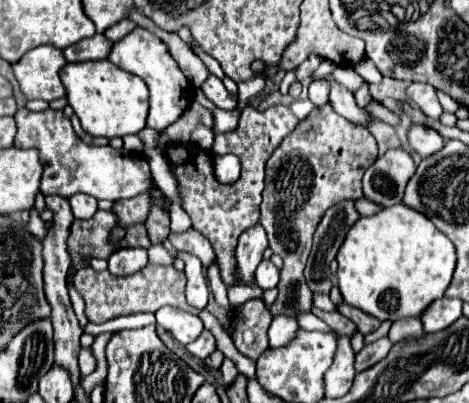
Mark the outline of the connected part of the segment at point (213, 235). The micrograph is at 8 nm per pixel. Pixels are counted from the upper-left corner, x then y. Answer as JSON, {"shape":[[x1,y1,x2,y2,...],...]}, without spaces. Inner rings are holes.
{"shape":[[246,106,240,124,234,132,228,134,216,134,212,150,204,150,196,144,170,144,166,148,166,156,170,162,170,172,174,174,178,182,178,192,182,198,182,208,192,218,192,226,204,234,214,252,216,262,220,266,220,276,226,286,236,284,236,244,238,236,254,226,260,218,260,194,264,190,264,166,266,160,272,156,274,148,282,142,284,136,288,136,298,124,298,118,290,112,288,106,270,106,268,110,260,112,252,106],[234,154,242,162,242,174,232,184,218,182,214,174,214,162,216,156]]}

